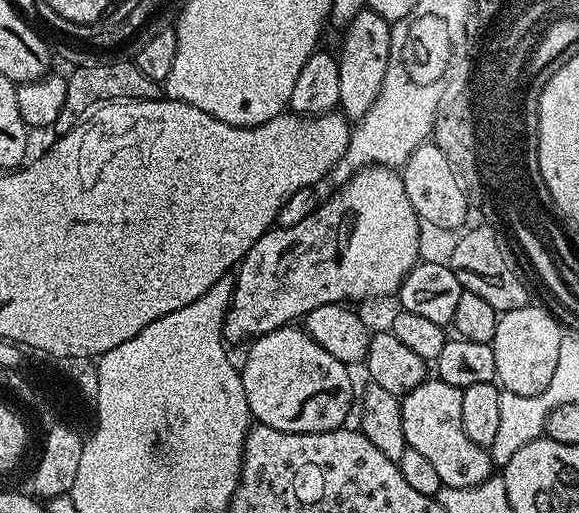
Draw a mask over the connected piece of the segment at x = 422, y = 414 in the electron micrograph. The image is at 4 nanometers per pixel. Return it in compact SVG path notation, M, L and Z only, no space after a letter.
M436 377L426 378L411 393L401 399L403 413L403 437L405 446L416 449L439 473L439 481L447 487L464 489L479 485L494 474L492 454L486 448L475 445L463 431L463 390L447 385Z

